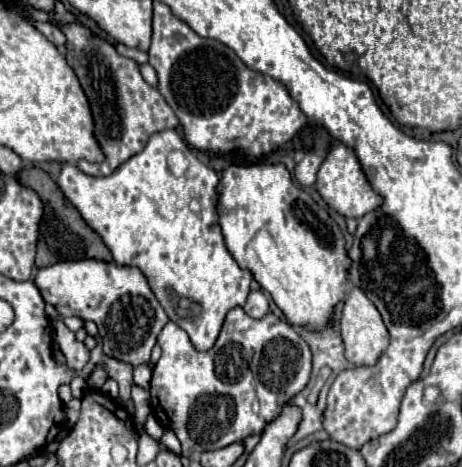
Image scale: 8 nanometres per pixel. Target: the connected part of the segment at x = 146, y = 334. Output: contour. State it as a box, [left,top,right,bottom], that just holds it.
[34,259,168,365]

